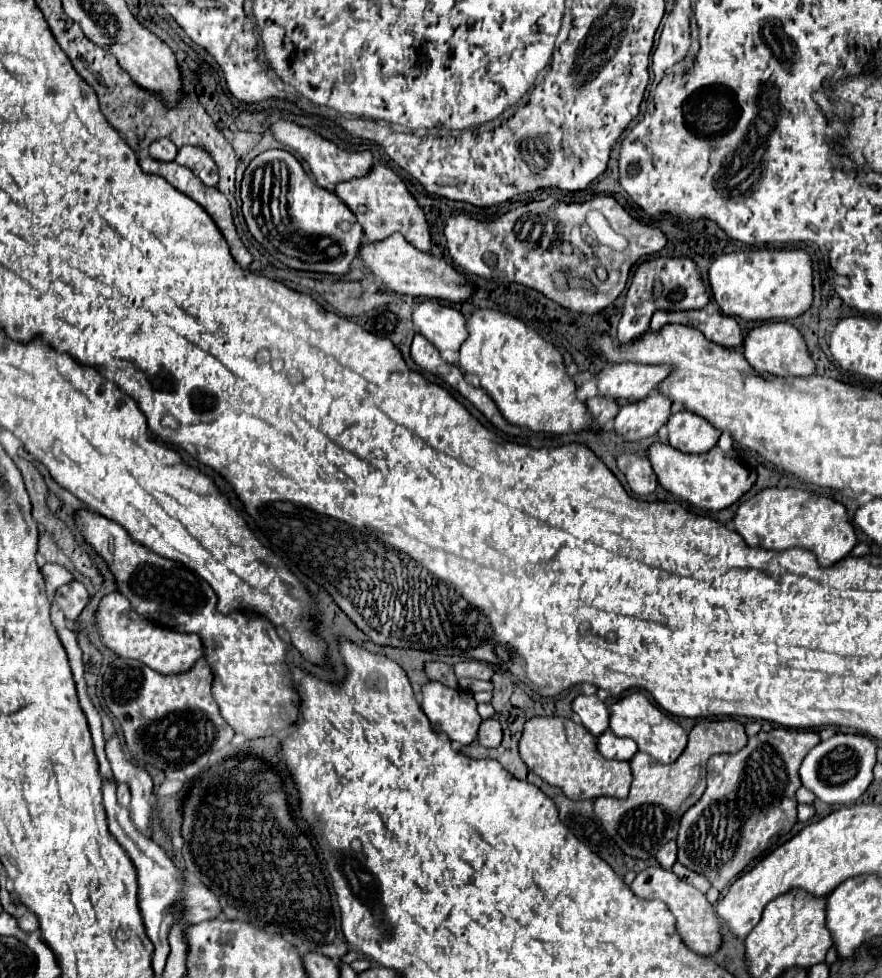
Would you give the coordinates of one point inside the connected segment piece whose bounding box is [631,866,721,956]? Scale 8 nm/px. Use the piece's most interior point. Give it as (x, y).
(697, 923)

